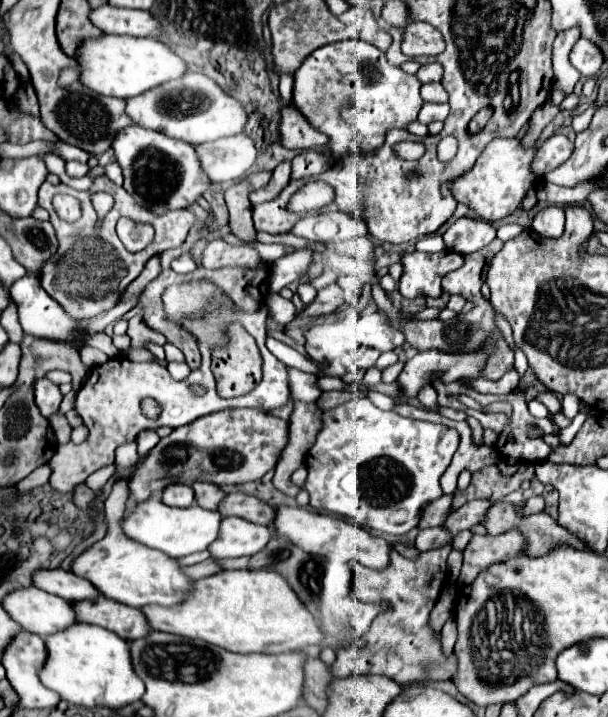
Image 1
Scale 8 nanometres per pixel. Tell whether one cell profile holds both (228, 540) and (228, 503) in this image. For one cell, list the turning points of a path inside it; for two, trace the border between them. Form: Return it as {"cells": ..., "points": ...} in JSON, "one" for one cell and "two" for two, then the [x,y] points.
{"cells":"two","points":[[223,517],[240,517],[244,518],[244,520],[248,520],[248,522],[253,522],[254,524],[269,526],[272,528]]}

